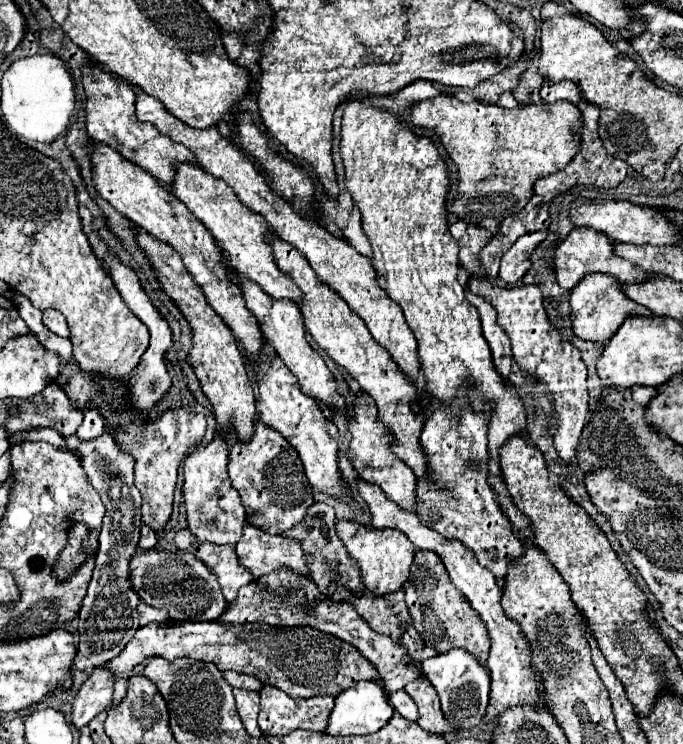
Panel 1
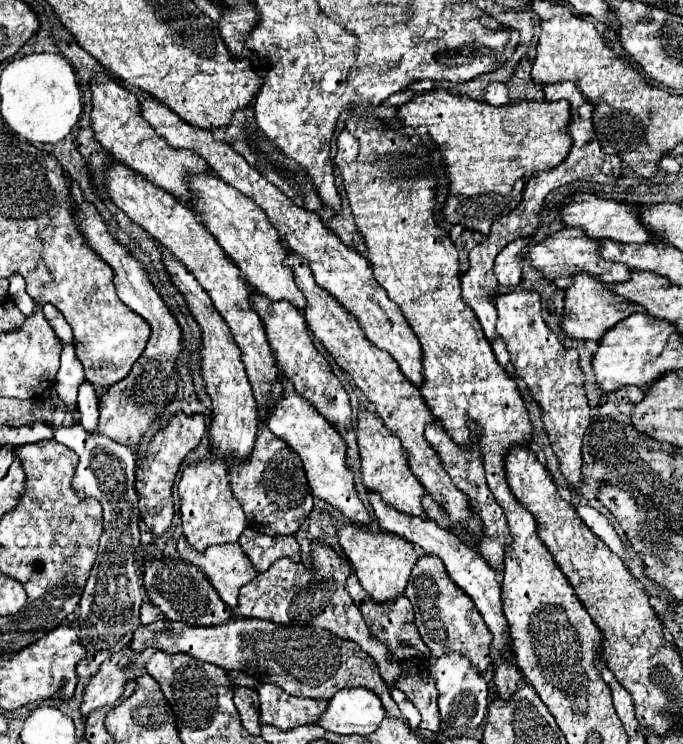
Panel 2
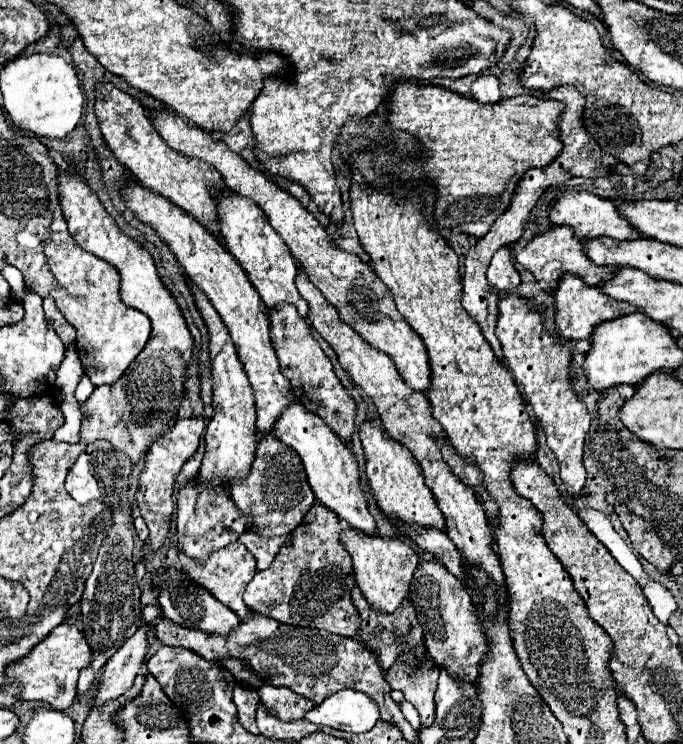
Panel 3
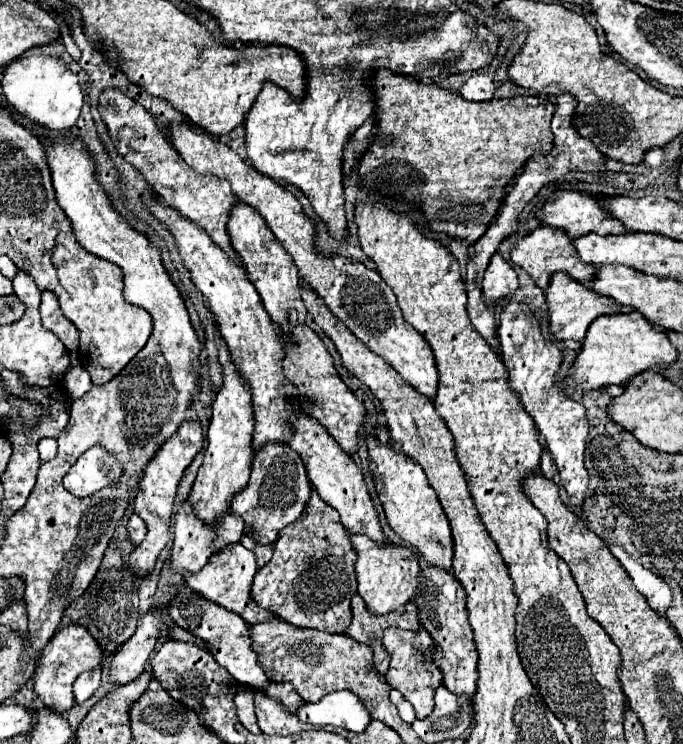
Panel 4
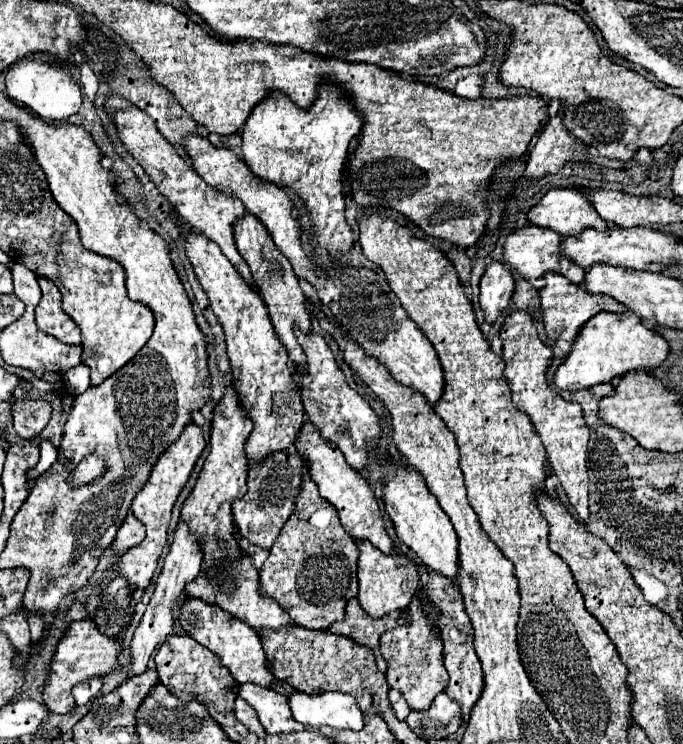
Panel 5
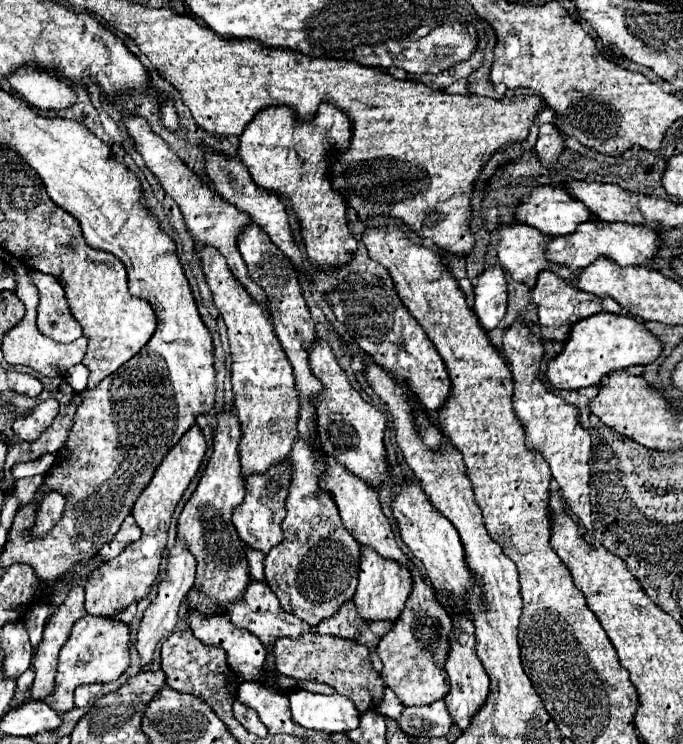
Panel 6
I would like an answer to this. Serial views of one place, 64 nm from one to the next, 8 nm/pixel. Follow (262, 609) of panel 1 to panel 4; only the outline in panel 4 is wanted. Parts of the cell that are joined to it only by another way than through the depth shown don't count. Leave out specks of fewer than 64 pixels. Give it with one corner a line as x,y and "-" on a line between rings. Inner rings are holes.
312,488
302,516
280,532
272,560
256,572
252,596
262,608
272,608
298,628
340,634
348,626
350,598
356,594
356,556
338,512

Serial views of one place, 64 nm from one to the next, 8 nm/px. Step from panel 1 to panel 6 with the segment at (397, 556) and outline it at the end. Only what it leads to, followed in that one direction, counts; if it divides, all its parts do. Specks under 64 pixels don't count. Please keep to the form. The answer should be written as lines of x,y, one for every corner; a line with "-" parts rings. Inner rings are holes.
362,548
360,578
358,578
356,594
352,598
352,602
356,606
356,612
362,620
370,620
370,622
388,620
388,622
394,622
400,616
410,590
412,590
412,578
410,578
410,572
402,564
382,558
372,548

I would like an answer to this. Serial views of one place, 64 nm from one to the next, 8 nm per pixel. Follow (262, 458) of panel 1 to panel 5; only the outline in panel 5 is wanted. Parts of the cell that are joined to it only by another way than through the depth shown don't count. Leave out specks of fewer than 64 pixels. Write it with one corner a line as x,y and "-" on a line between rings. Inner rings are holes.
290,450
272,454
268,460
250,468
248,492
244,494
244,498
236,500
236,504
232,506
234,524
242,538
246,538
248,542
260,548
266,548
266,550
272,548
284,522
292,514
292,500
296,496
296,490
300,490
302,474
304,474
304,462
296,452
290,454

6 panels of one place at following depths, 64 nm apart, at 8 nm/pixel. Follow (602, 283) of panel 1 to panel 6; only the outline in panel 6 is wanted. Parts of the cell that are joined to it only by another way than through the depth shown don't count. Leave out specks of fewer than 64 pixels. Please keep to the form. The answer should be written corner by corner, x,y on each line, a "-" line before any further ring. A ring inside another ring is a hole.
544,270
538,274
536,286
530,290
530,296
538,308
538,324
540,324
542,336
546,340
558,340
558,342
566,340
568,328
576,320
582,320
586,316
592,316
598,312
612,312
612,314
622,312
622,308
612,298
600,298
600,296
588,294
588,292
582,292
582,290
574,288
572,284
566,284
558,274
554,274
550,270

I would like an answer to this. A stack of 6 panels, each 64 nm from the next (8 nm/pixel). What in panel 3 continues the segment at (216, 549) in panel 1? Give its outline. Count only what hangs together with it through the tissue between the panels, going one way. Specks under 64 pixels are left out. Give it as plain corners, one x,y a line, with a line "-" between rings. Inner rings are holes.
236,542
236,544
230,544
228,548
222,548
222,550
216,550
212,552
212,556
204,562
204,564
194,564
194,560
184,560
180,558
182,562
182,570
188,574
188,578
192,582
196,582
198,586
206,588
218,602
222,602
224,606
228,606
232,612
236,612
242,620
246,618
254,618
256,614
244,604
242,600
242,594
248,586
248,582
254,578
256,574
256,558
246,550
244,544

